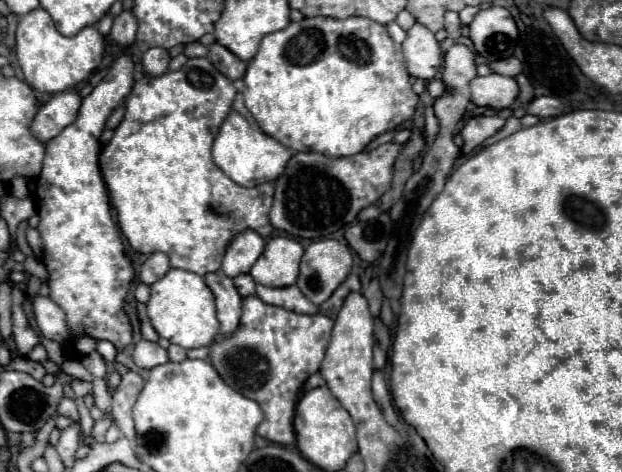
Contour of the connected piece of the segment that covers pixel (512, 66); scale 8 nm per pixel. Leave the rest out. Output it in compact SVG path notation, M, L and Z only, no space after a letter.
M511 56L507 60L497 60L491 64L491 70L497 74L503 74L503 76L517 76L517 74L521 74L521 68L523 68L523 64L515 56Z

